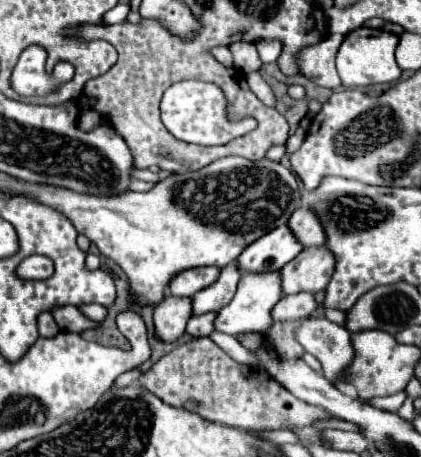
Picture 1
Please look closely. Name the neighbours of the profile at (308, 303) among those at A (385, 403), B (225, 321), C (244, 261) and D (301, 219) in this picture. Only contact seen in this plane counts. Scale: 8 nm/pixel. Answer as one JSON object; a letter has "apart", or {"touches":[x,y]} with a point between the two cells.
{"A":"apart","B":{"touches":[273,307]},"C":"apart","D":"apart"}

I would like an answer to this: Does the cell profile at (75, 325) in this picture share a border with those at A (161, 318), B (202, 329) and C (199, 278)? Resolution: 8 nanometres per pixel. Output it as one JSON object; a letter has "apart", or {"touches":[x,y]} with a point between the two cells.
{"A":"apart","B":"apart","C":"apart"}

